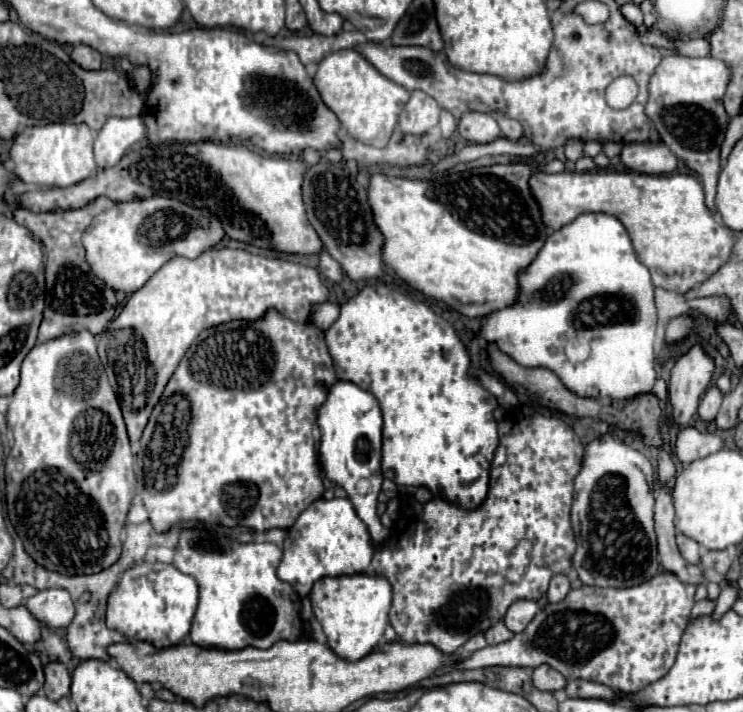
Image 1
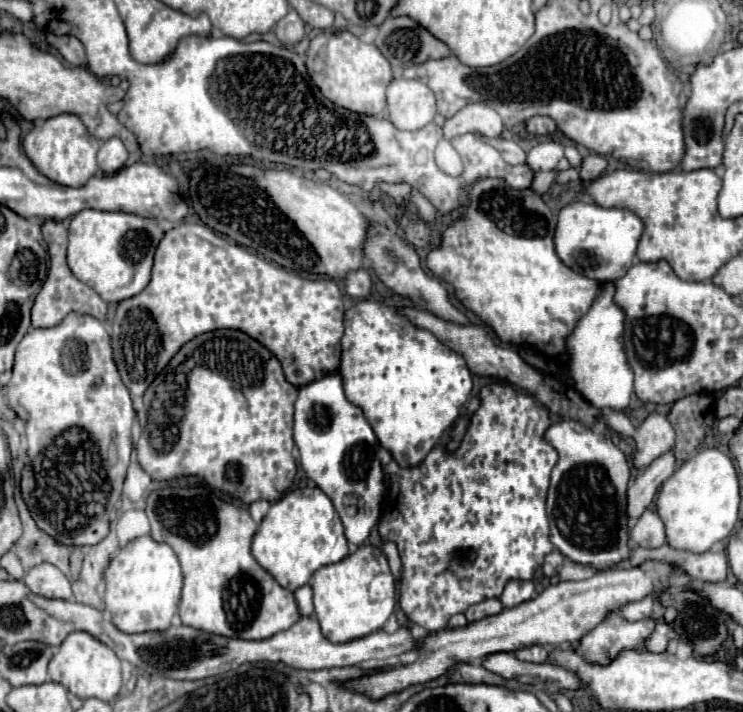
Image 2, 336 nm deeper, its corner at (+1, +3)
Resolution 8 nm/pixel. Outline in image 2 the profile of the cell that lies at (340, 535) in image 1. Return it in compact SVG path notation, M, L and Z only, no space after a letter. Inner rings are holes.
M304 487L304 489L288 491L286 495L282 495L278 501L274 501L270 505L270 511L258 525L258 531L254 533L252 555L284 589L296 591L298 587L308 583L308 579L314 575L316 569L342 561L348 555L348 541L344 537L340 517L336 513L332 501L328 499L328 495L322 493L318 487Z

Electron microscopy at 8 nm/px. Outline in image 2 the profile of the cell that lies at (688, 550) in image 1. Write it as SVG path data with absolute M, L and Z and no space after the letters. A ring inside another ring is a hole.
M646 509L638 523L630 529L630 541L636 543L638 547L660 547L666 543L666 533L664 533L664 523L662 519Z

